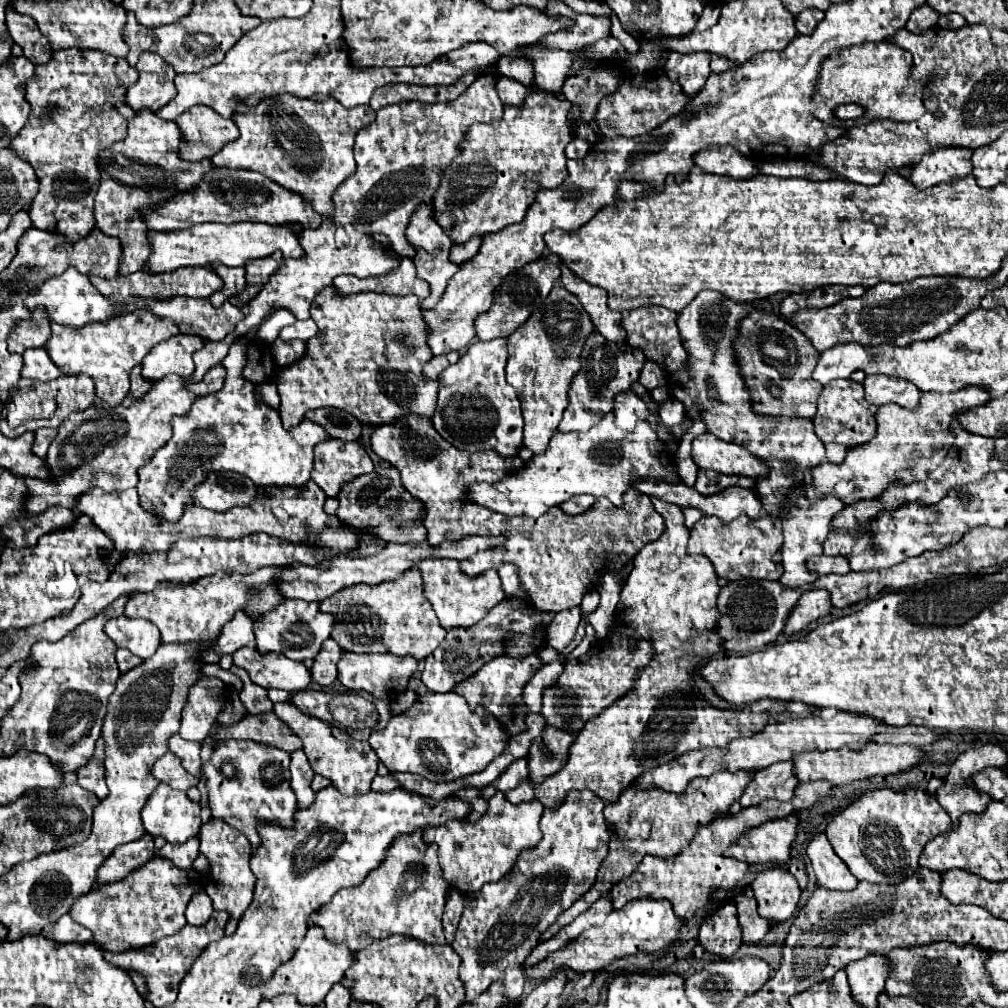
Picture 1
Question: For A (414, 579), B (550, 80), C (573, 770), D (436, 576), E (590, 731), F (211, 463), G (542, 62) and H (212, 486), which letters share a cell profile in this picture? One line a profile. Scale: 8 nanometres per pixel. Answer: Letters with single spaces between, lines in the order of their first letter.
A
B G
C E
D
F
H

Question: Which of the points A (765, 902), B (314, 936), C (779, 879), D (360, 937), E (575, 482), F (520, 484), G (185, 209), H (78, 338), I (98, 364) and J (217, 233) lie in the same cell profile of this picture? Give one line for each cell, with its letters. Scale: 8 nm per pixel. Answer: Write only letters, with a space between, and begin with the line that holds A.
A C
B
D
E F
G
H I
J

